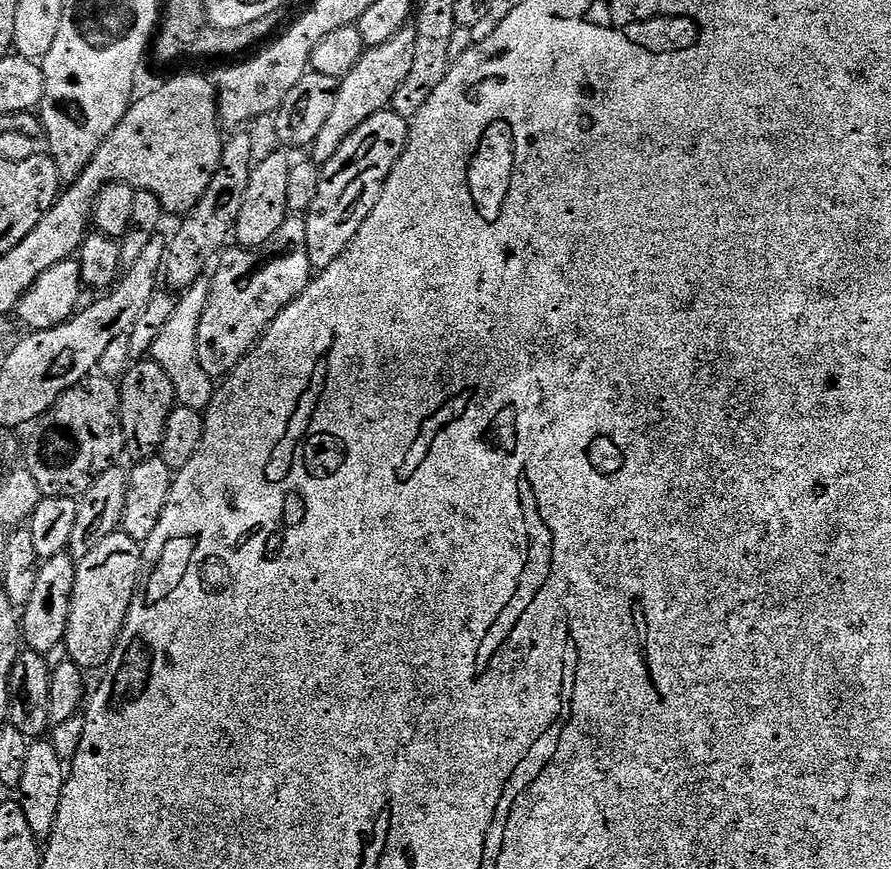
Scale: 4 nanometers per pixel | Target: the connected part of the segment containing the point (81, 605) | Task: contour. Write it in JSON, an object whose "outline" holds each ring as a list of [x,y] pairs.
{"outline":[[[122,530],[107,536],[98,546],[94,546],[94,550],[90,550],[90,554],[86,554],[86,558],[78,561],[69,608],[69,624],[62,643],[64,648],[68,647],[67,659],[72,660],[78,667],[85,670],[103,669],[108,665],[116,649],[116,644],[120,640],[132,600],[136,597],[142,583],[142,569],[144,567],[144,554],[141,545],[136,544],[134,538],[130,538]]]}

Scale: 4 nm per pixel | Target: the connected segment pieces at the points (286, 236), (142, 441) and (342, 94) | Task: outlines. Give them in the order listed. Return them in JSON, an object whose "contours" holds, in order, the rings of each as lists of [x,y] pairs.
{"contours":[[[[289,215],[278,234],[261,248],[229,247],[219,257],[219,264],[220,269],[211,273],[212,285],[200,308],[194,339],[202,370],[213,378],[227,378],[256,347],[280,311],[298,299],[314,278],[310,250],[306,250],[305,217]]],[[[140,358],[124,372],[118,384],[120,390],[120,421],[124,427],[124,446],[127,455],[133,456],[133,461],[153,459],[159,453],[162,446],[162,438],[166,434],[166,422],[170,418],[173,407],[176,404],[174,386],[170,378],[166,378],[166,370],[151,358]]],[[[409,26],[398,30],[390,42],[382,46],[374,46],[367,49],[364,56],[346,74],[344,79],[339,81],[334,98],[334,110],[328,115],[328,119],[318,133],[318,138],[310,146],[312,160],[316,166],[322,166],[338,154],[338,146],[366,122],[366,118],[374,118],[374,114],[385,111],[391,105],[394,94],[402,82],[406,82],[406,74],[410,74],[410,66],[414,66],[414,42],[416,41],[416,29]]]]}

